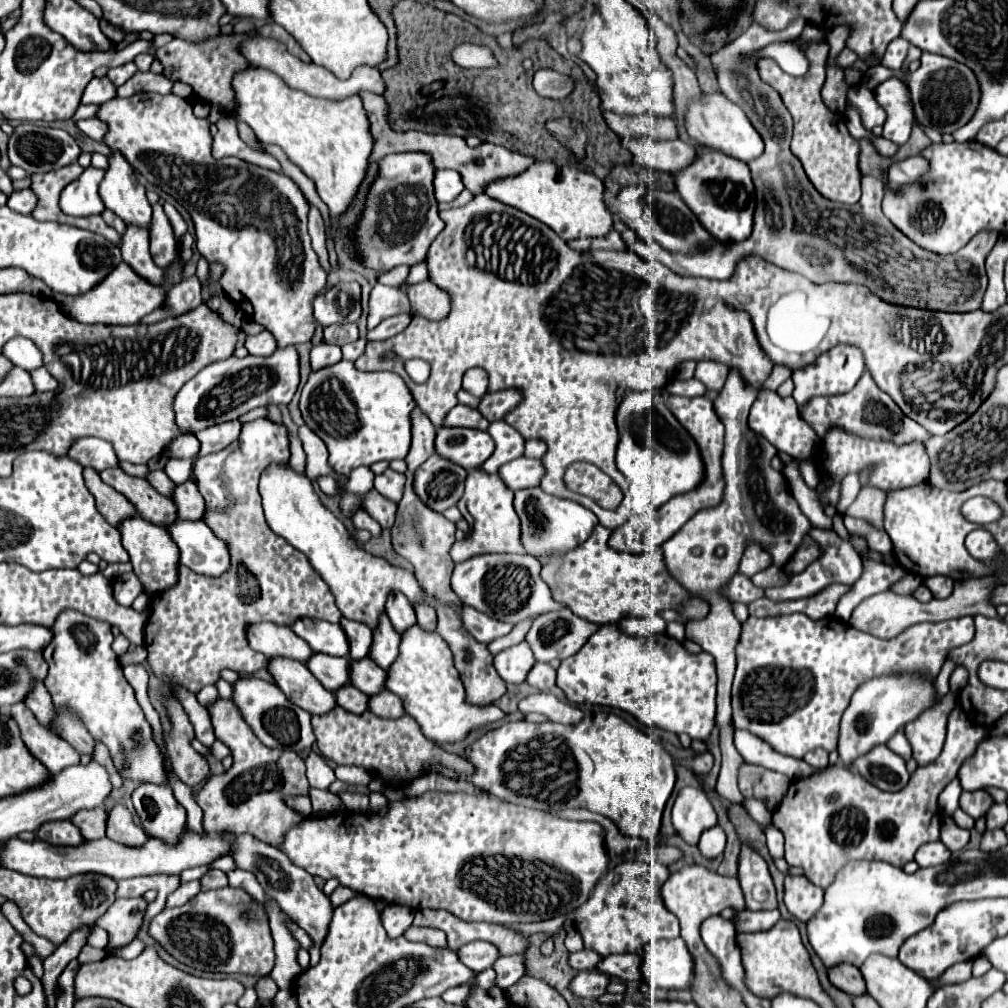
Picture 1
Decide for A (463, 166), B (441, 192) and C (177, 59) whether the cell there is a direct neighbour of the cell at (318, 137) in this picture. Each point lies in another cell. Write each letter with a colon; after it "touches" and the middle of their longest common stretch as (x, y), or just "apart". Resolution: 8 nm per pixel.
A: touches (369, 126)
B: apart
C: touches (233, 89)

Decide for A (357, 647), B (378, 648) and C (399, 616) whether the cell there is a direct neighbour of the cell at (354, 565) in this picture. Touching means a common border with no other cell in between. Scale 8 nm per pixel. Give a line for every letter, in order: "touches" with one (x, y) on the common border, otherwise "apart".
A: touches (358, 621)
B: touches (378, 620)
C: touches (397, 591)

